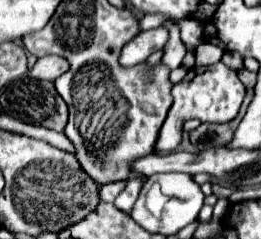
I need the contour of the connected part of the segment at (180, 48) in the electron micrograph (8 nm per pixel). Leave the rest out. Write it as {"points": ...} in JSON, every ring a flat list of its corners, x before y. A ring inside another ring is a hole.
{"points":[[166,22,164,26,170,30,170,42,164,46,164,58,162,58,162,62,166,66,170,66,170,70,174,70,174,68,178,68,182,64,186,48,184,48,184,44,180,40,178,26,174,22]]}

